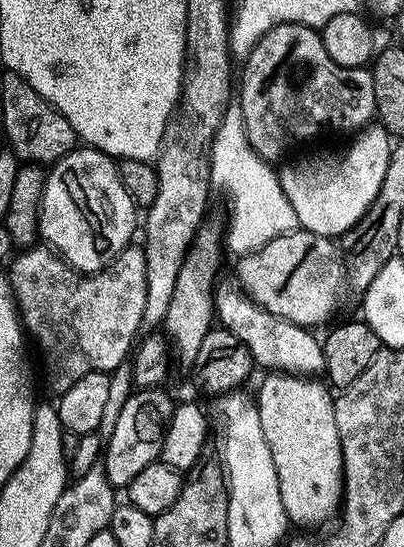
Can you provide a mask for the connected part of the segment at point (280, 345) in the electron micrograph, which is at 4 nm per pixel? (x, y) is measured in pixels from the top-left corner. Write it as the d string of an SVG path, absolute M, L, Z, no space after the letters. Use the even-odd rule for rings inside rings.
M237 286L220 287L214 291L214 315L223 330L234 333L250 349L253 360L264 369L276 373L287 373L301 377L316 377L324 370L324 348L319 338L315 339L304 327L291 323L288 318L281 317L260 307L249 299ZM288 351L300 351L297 355L288 355Z

